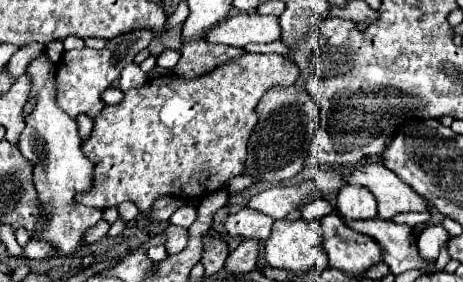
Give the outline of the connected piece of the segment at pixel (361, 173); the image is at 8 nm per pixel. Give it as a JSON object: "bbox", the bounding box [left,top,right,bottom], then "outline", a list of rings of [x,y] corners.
{"bbox":[346,164,428,220],"outline":[[[358,164],[356,170],[346,176],[346,180],[348,184],[360,184],[372,190],[378,202],[378,216],[384,220],[390,220],[402,212],[428,210],[428,202],[384,164]]]}

